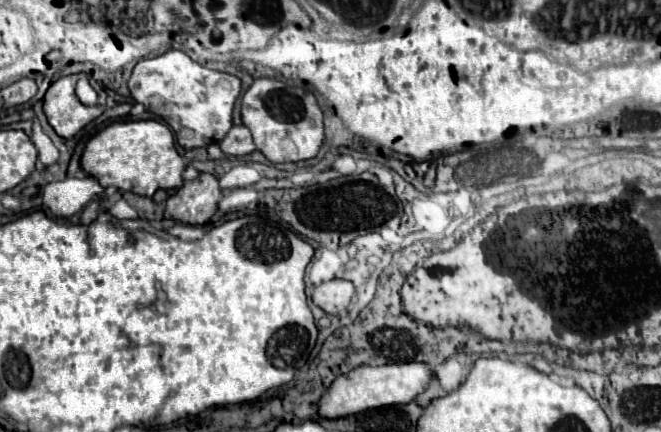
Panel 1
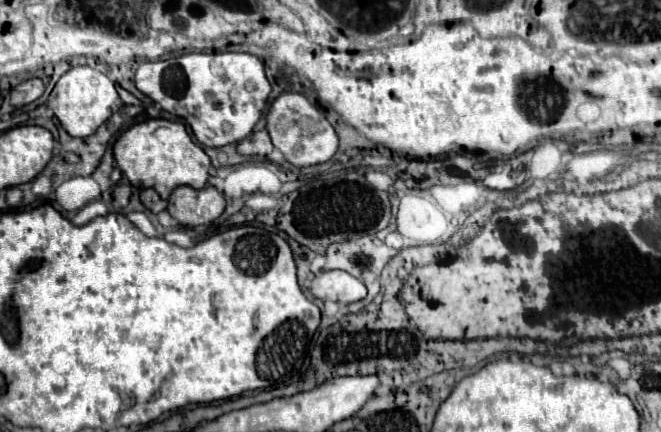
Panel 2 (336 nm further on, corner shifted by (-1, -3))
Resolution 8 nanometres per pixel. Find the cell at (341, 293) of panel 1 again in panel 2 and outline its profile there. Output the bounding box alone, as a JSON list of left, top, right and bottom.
[310,270,366,304]

